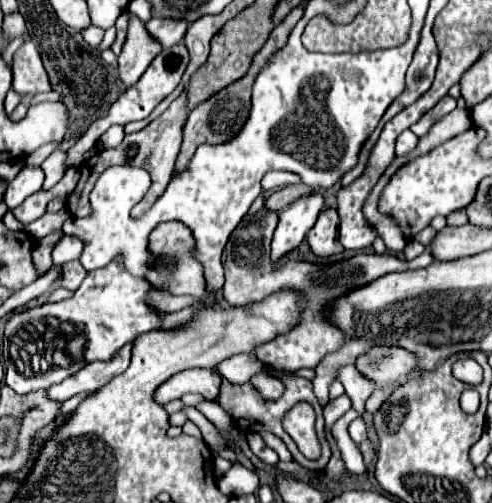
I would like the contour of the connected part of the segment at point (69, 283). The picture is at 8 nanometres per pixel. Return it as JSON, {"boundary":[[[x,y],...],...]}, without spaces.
{"boundary":[[[69,261],[63,265],[63,277],[61,277],[61,285],[69,291],[75,291],[79,287],[79,283],[83,281],[83,275],[87,271],[83,269],[83,265],[79,261]]]}

